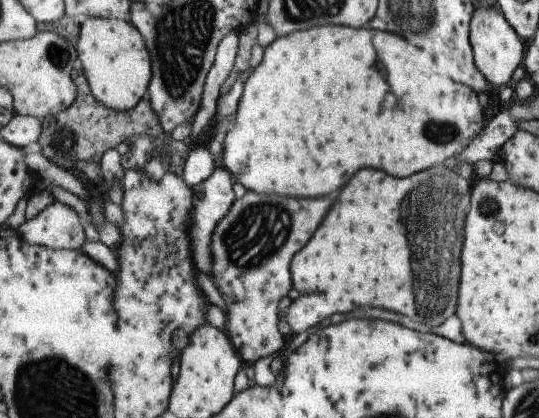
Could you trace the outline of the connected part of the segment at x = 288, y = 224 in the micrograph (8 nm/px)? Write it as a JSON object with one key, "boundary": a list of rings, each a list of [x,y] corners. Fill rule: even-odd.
{"boundary":[[[246,192],[245,196],[239,198],[239,200],[235,200],[235,204],[231,206],[231,210],[229,210],[225,215],[225,218],[220,220],[219,224],[217,224],[217,228],[215,228],[211,240],[211,252],[213,253],[212,280],[217,284],[217,289],[228,306],[228,312],[226,313],[227,326],[225,332],[228,334],[229,339],[233,344],[235,344],[235,347],[240,351],[241,358],[243,358],[245,365],[252,365],[254,362],[257,362],[257,360],[265,358],[265,356],[277,356],[283,349],[283,346],[285,346],[285,338],[283,338],[283,334],[281,334],[281,330],[279,330],[279,322],[281,322],[281,318],[279,318],[279,302],[289,294],[291,288],[294,288],[292,278],[293,258],[295,258],[297,252],[305,248],[305,244],[313,238],[313,234],[315,234],[317,228],[321,226],[323,218],[327,216],[329,208],[331,208],[331,200],[329,200],[329,198],[311,198],[311,200],[309,200],[309,198],[297,198],[297,200],[295,200],[295,198],[287,198],[287,196],[275,196],[275,194]]]}

